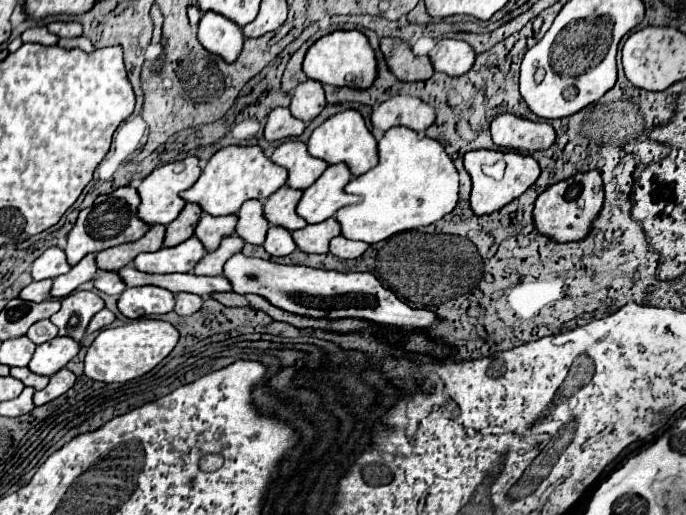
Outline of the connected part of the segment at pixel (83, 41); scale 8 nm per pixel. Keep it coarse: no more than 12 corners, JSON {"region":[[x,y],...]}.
{"region":[[87,36],[61,38],[63,48],[81,48],[85,52],[95,49]]}

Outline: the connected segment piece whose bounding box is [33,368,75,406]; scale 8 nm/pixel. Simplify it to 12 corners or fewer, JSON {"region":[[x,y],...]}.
{"region":[[61,368],[47,388],[35,392],[35,406],[47,404],[75,384],[75,374]]}

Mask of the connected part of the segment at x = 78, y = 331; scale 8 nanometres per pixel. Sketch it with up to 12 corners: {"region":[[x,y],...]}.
{"region":[[77,290],[51,316],[61,336],[81,340],[105,302]]}

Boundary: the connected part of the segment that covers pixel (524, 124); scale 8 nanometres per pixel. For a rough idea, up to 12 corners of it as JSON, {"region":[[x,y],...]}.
{"region":[[501,114],[491,122],[501,148],[537,152],[557,134],[547,122]]}

